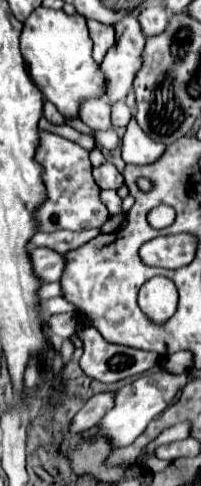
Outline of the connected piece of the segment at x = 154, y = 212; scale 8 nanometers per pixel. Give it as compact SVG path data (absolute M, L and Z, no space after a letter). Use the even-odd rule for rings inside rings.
M155 207L155 209L151 209L151 211L149 211L147 221L149 221L149 225L153 225L153 227L161 229L161 227L163 227L163 223L165 223L165 225L169 225L169 223L173 221L173 217L169 215L169 209L167 209L167 207Z

